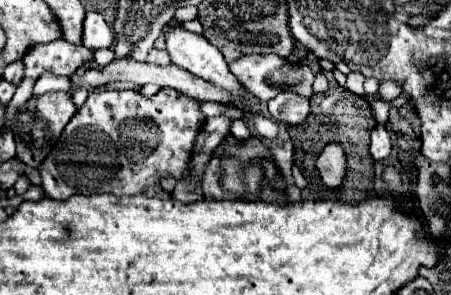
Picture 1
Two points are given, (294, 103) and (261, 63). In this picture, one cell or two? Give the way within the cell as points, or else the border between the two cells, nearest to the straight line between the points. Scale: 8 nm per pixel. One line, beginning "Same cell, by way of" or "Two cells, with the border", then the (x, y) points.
Two cells, with the border (268, 102), (272, 100), (272, 98), (275, 98), (278, 94), (281, 94), (285, 91), (292, 91), (300, 94), (300, 96), (309, 99)

